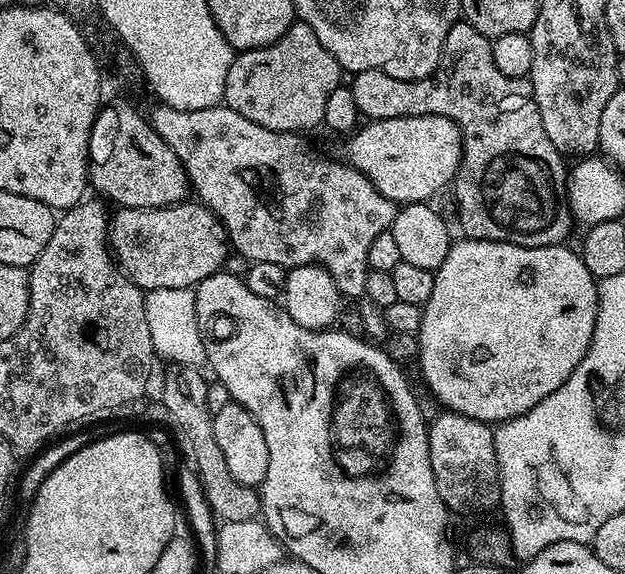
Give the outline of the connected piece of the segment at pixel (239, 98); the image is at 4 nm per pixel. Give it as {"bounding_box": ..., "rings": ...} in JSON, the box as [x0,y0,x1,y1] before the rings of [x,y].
{"bounding_box":[223,20,341,132],"rings":[[[296,20],[273,44],[240,50],[232,57],[229,76],[225,76],[223,102],[233,112],[241,112],[245,120],[261,124],[261,128],[304,132],[323,126],[329,92],[341,85],[339,74],[339,61],[317,40],[317,32]]]}

